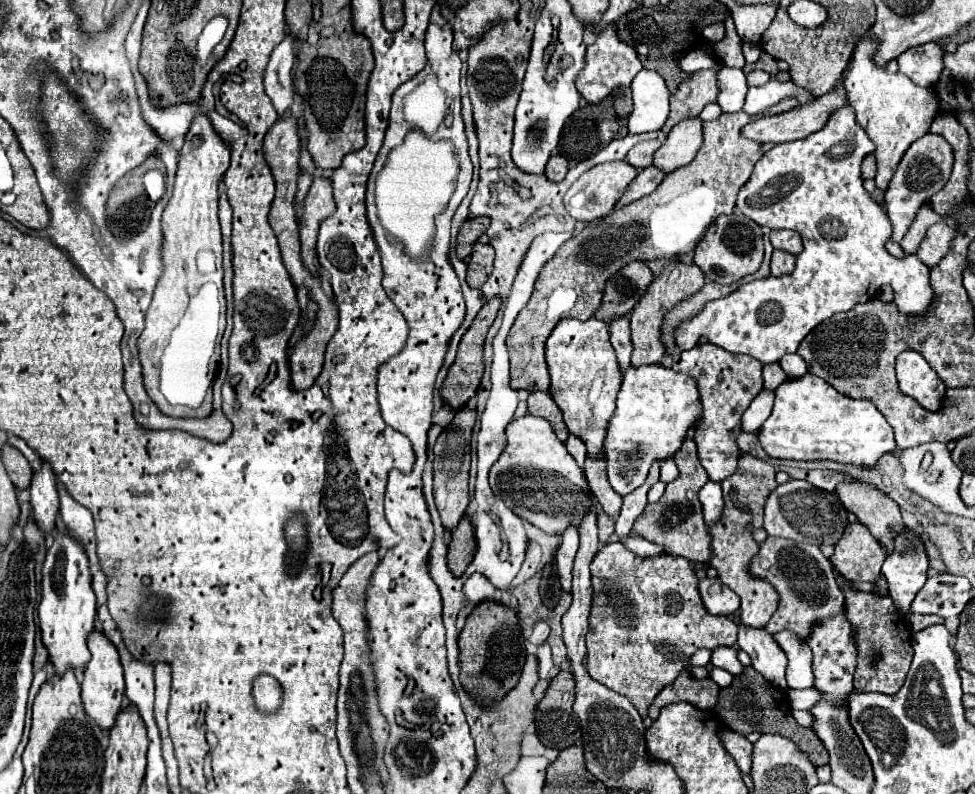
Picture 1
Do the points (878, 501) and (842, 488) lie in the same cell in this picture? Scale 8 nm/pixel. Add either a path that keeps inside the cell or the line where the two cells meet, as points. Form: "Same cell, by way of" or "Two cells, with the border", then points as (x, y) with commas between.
Same cell, by way of (860, 500)

